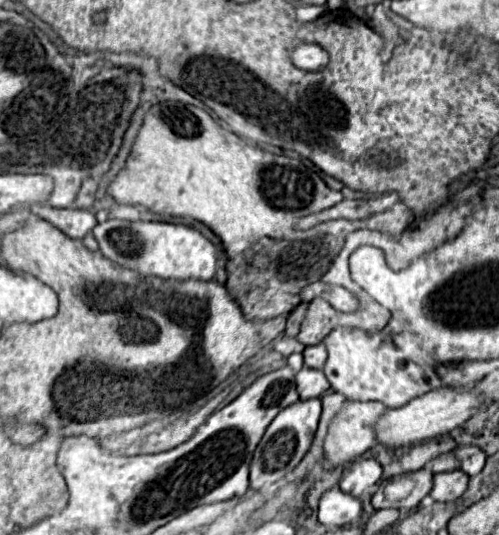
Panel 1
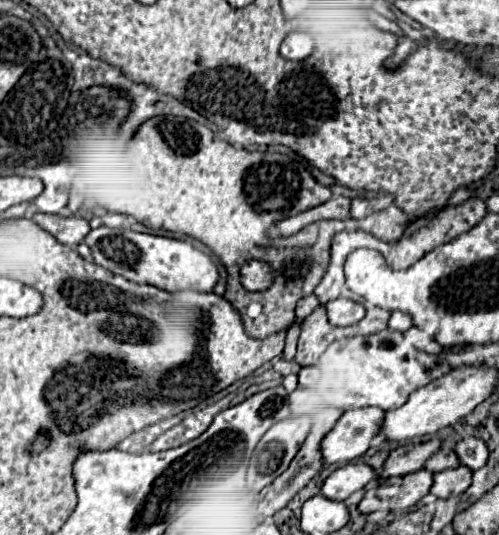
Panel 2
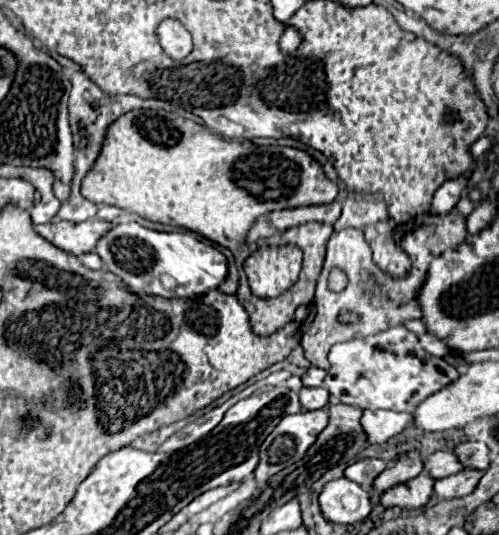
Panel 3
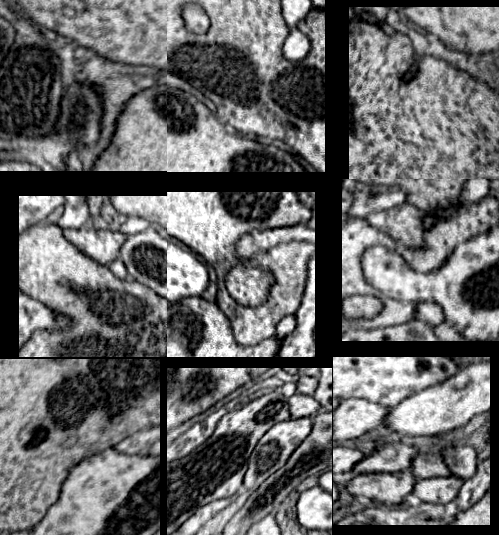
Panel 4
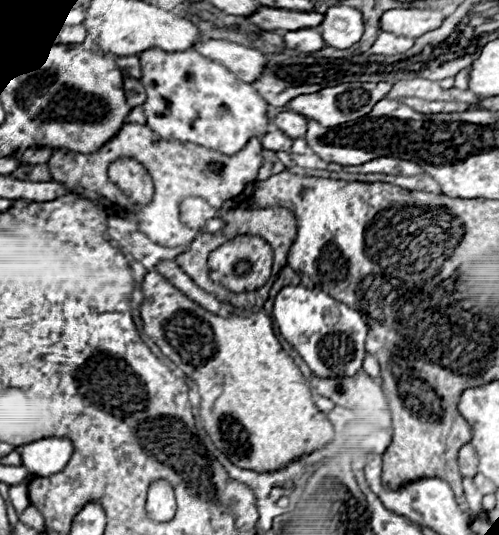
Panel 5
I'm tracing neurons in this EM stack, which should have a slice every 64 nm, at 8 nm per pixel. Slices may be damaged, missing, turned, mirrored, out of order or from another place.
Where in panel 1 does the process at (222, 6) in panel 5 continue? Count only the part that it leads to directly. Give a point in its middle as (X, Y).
(448, 462)

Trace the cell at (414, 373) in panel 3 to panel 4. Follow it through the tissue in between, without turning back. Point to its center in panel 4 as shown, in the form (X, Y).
(379, 367)

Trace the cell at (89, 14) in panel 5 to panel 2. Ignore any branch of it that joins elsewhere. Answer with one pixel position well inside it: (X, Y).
(444, 401)

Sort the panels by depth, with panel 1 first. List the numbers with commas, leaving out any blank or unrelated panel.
1, 2, 4, 3, 5

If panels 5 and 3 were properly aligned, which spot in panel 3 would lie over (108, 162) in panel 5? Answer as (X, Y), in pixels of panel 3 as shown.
(419, 266)

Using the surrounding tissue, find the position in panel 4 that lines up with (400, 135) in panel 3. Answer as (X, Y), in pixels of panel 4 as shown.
(425, 153)

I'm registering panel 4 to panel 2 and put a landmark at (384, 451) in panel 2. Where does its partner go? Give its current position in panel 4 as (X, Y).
(374, 443)

